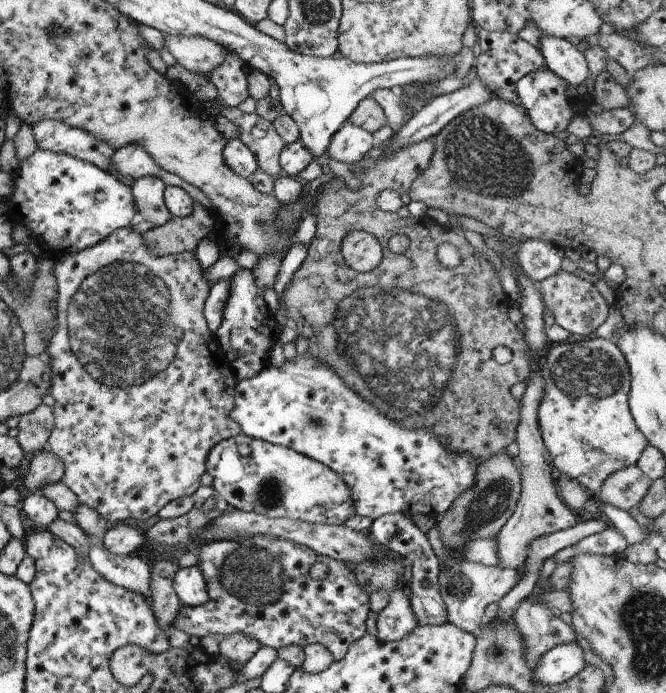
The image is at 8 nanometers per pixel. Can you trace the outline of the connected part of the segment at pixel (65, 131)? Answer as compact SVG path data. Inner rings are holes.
M41 119L33 124L32 135L39 149L63 153L87 161L101 170L109 172L128 187L133 182L133 179L122 177L112 170L110 156L115 149L87 134L87 131L74 129L61 121Z

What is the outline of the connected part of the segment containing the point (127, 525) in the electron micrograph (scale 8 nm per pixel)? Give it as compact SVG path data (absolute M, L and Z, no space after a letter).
M121 521L110 524L102 538L102 545L109 554L127 555L146 542L144 535L134 523Z

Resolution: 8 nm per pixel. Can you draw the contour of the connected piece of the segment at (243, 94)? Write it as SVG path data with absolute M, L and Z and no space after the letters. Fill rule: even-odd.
M224 50L224 62L213 69L209 80L217 90L217 98L225 107L236 107L248 96L247 66L230 51Z

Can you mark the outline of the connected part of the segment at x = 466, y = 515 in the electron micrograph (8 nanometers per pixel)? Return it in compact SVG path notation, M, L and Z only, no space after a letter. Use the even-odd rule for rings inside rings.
M504 451L499 456L493 456L477 463L474 483L464 490L450 504L450 507L436 522L440 540L445 548L454 555L461 545L468 540L495 537L499 529L507 522L520 495L520 472L516 460L512 459L510 451Z

